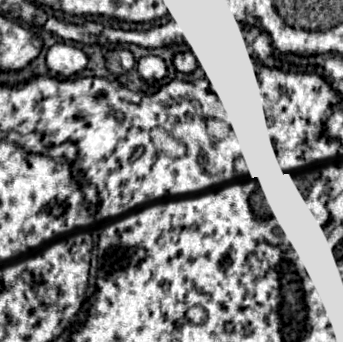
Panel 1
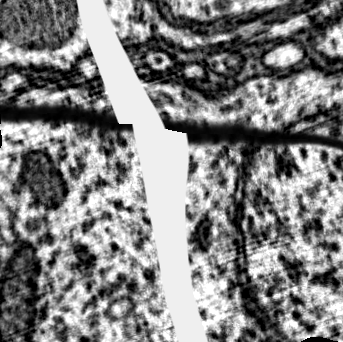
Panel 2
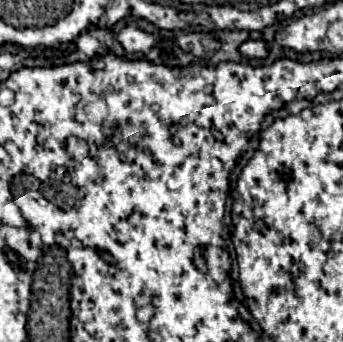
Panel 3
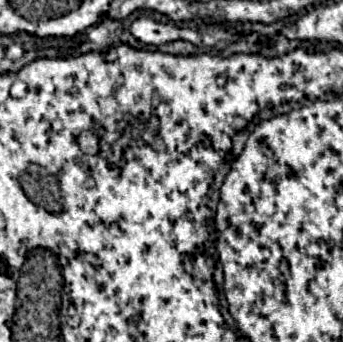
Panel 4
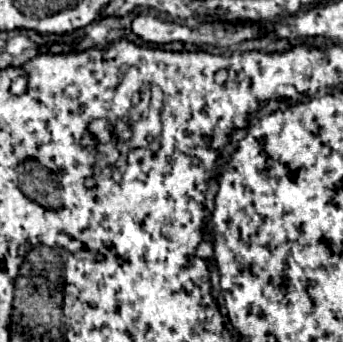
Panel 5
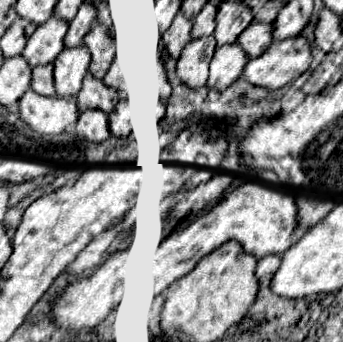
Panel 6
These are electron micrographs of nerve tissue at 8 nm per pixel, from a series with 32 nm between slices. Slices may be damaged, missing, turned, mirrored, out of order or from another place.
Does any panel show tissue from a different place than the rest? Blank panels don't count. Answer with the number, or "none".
6

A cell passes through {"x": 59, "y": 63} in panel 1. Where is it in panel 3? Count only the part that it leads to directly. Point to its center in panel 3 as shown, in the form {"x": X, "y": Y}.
{"x": 257, "y": 49}

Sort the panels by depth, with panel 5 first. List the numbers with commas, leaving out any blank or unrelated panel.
5, 4, 3, 2, 1

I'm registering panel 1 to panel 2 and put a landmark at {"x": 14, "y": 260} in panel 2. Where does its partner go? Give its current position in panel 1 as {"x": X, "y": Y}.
{"x": 294, "y": 263}

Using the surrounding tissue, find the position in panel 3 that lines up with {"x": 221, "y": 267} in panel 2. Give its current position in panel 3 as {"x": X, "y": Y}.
{"x": 217, "y": 281}

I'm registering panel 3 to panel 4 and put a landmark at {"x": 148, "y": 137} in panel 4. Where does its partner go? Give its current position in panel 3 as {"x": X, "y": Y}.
{"x": 160, "y": 131}

